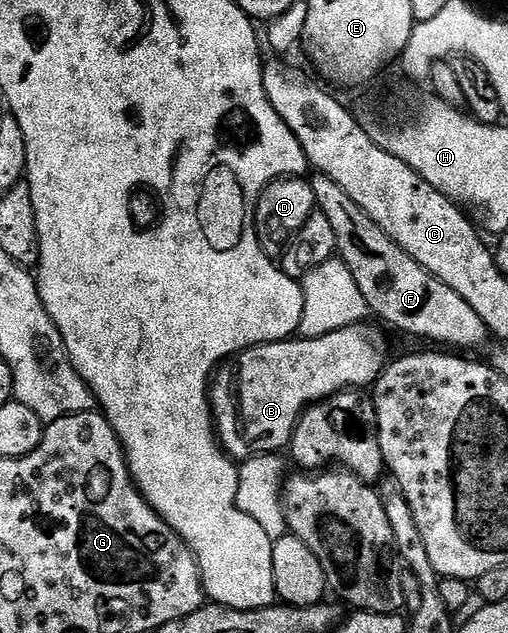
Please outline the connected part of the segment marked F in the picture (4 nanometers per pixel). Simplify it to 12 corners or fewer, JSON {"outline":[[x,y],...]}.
{"outline":[[310,178],[369,311],[472,352],[482,316],[334,180]]}

